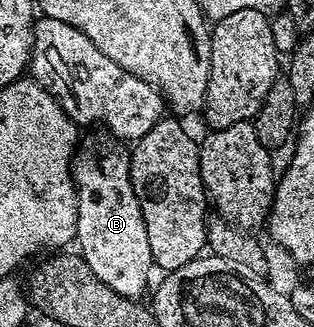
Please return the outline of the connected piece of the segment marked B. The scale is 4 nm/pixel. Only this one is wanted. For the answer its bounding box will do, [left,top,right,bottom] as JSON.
[73,138,153,300]

